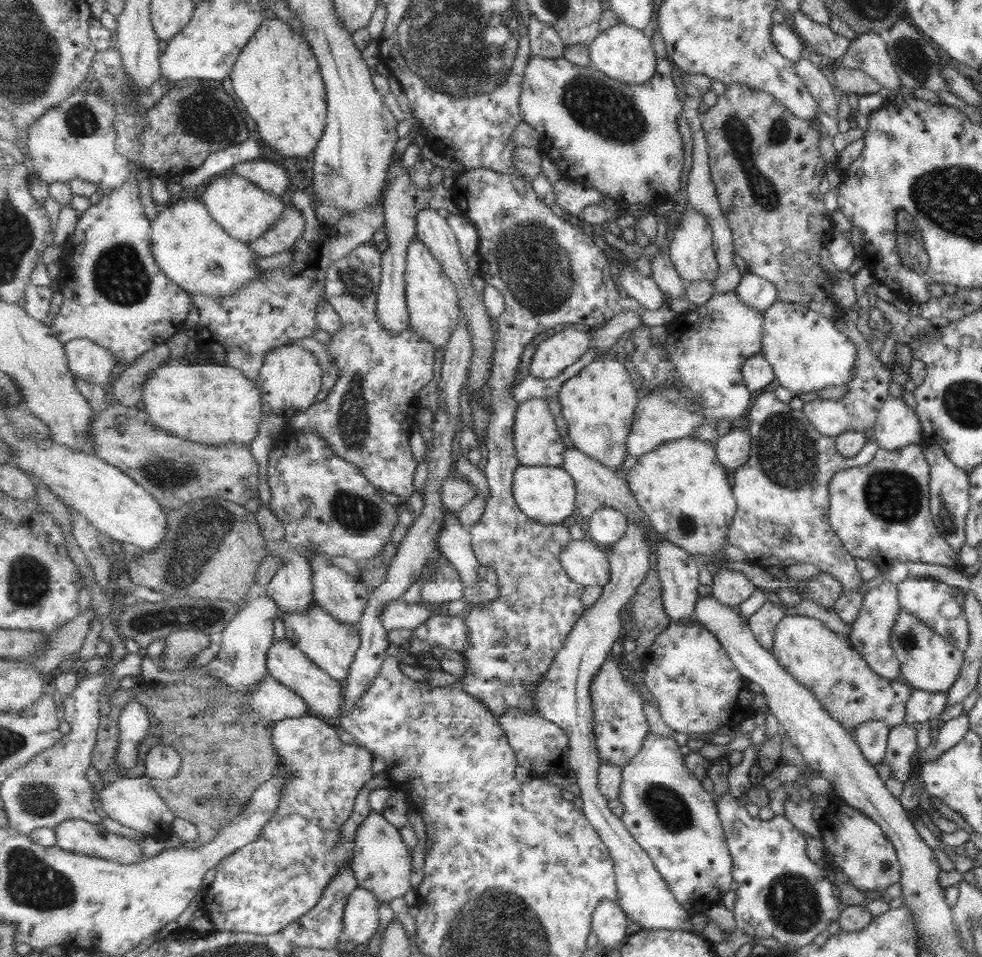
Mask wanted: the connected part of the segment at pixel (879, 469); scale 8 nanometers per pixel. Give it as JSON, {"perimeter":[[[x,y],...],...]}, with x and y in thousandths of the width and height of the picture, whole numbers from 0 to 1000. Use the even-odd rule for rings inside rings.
{"perimeter":[[[940,464],[925,465],[912,470],[904,470],[895,468],[890,479],[880,488],[862,489],[855,493],[851,493],[844,504],[844,546],[851,560],[856,564],[858,572],[872,584],[878,583],[889,587],[897,598],[903,598],[908,589],[912,587],[944,587],[945,589],[959,589],[959,591],[973,591],[980,596],[978,588],[978,580],[956,559],[953,549],[950,546],[948,535],[946,532],[946,498],[947,488],[940,472]]]}

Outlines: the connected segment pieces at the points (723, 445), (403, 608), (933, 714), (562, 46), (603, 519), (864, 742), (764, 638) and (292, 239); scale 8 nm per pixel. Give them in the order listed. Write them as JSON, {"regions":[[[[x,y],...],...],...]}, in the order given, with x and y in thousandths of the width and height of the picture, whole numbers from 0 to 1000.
{"regions":[[[[745,449],[729,459],[729,472],[737,489],[747,492],[764,479],[765,455],[756,449]]],[[[412,626],[401,627],[389,641],[389,649],[396,660],[404,657],[424,658],[438,650],[440,635],[433,630],[418,631]]],[[[930,720],[923,735],[922,752],[927,759],[932,754],[951,754],[963,740],[963,723],[943,723]]],[[[544,15],[539,31],[541,49],[546,60],[566,62],[575,59],[577,46],[563,27],[552,23]]],[[[615,530],[600,545],[600,560],[608,567],[625,571],[640,556],[641,540],[631,532]]],[[[885,752],[872,761],[869,770],[882,794],[890,800],[901,793],[904,780],[904,759],[897,752]]],[[[780,628],[769,643],[764,644],[765,660],[772,667],[772,671],[781,680],[786,680],[787,668],[790,660],[790,654],[794,648],[802,644],[801,635],[798,633],[788,633],[786,629]]],[[[295,213],[289,220],[288,228],[271,246],[255,255],[265,269],[281,268],[286,263],[299,261],[310,242],[312,228],[302,216]]]]}

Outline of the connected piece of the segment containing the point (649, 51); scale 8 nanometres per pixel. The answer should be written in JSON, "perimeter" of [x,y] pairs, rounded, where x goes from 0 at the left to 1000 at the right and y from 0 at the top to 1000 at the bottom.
{"perimeter":[[[631,23],[629,27],[613,32],[602,48],[604,69],[609,70],[624,83],[636,87],[656,88],[667,82],[671,74],[671,61],[666,52],[666,44],[651,29]]]}

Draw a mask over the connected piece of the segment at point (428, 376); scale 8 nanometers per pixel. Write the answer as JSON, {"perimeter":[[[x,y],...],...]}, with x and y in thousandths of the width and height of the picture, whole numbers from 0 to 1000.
{"perimeter":[[[377,253],[373,256],[367,257],[363,262],[359,262],[356,266],[348,270],[344,275],[340,275],[335,282],[333,290],[333,313],[335,313],[346,327],[349,336],[349,344],[344,348],[340,349],[340,355],[338,359],[334,359],[337,366],[338,372],[341,374],[342,380],[346,383],[346,395],[340,403],[340,408],[336,410],[333,417],[327,422],[322,422],[317,425],[314,429],[308,433],[301,434],[295,438],[295,444],[308,449],[316,449],[321,447],[325,451],[326,456],[329,456],[337,465],[341,468],[341,471],[349,476],[352,481],[357,481],[360,485],[364,485],[367,489],[370,489],[370,493],[374,494],[374,498],[386,510],[389,510],[395,514],[399,514],[410,522],[420,518],[424,514],[424,493],[426,493],[426,483],[423,472],[419,465],[419,458],[423,451],[423,447],[426,446],[426,433],[432,425],[428,421],[428,410],[430,405],[434,405],[440,397],[442,397],[442,378],[444,378],[444,363],[437,355],[429,352],[425,347],[422,346],[420,341],[415,345],[411,345],[409,349],[401,349],[395,346],[393,343],[389,343],[390,339],[386,333],[385,322],[386,322],[386,307],[390,297],[390,274],[391,264],[385,261],[385,255]]]}

